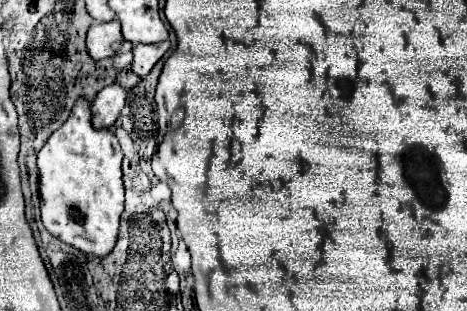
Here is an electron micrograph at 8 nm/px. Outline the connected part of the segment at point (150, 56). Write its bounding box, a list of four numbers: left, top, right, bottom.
[132,41,170,77]

